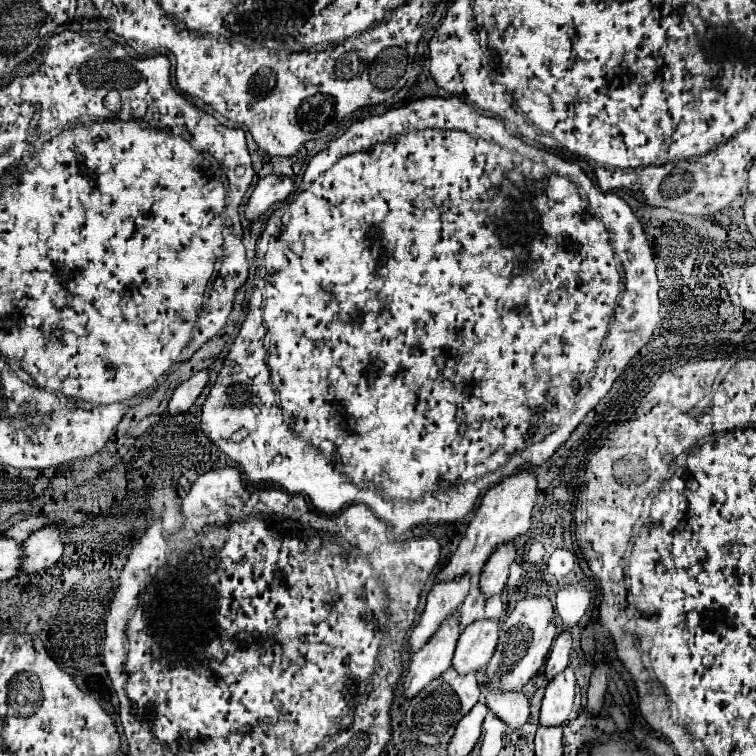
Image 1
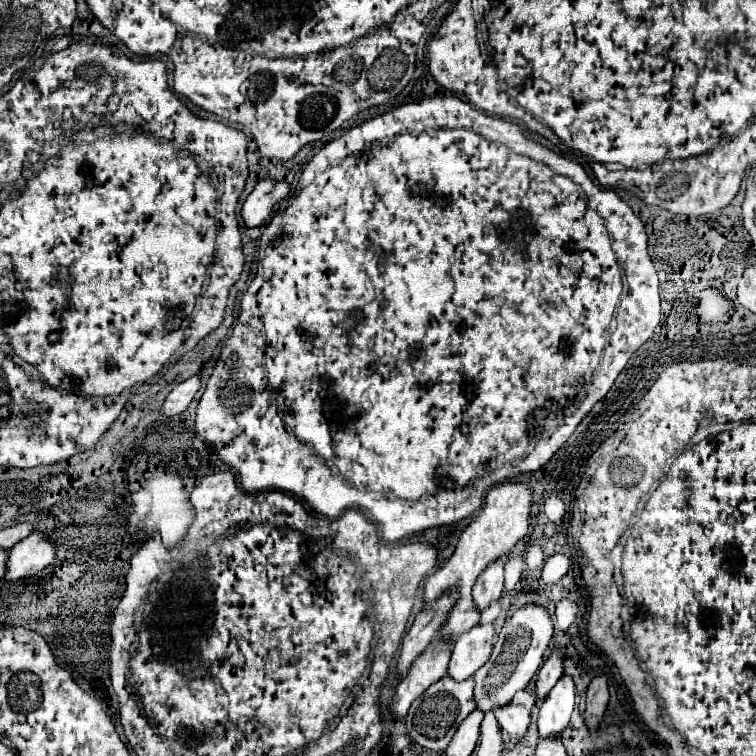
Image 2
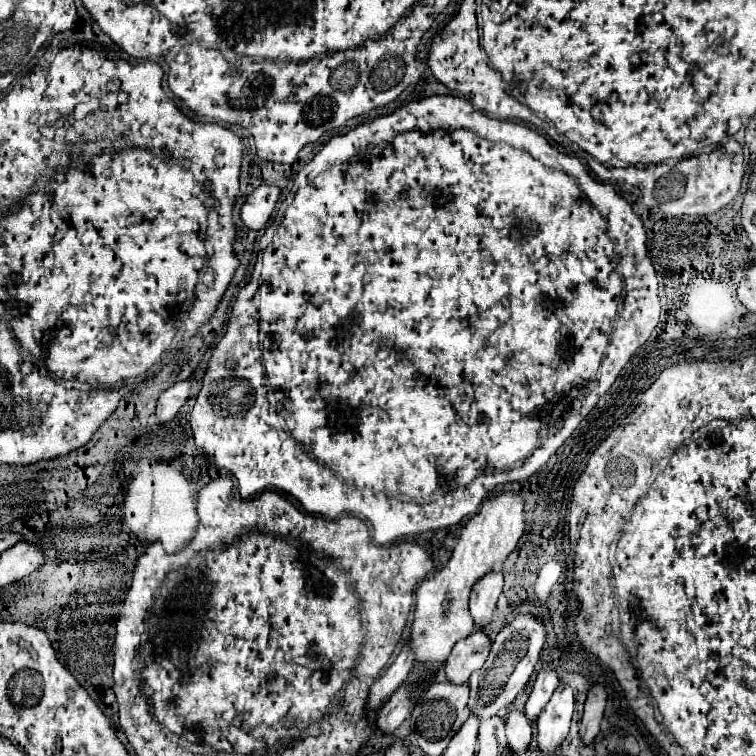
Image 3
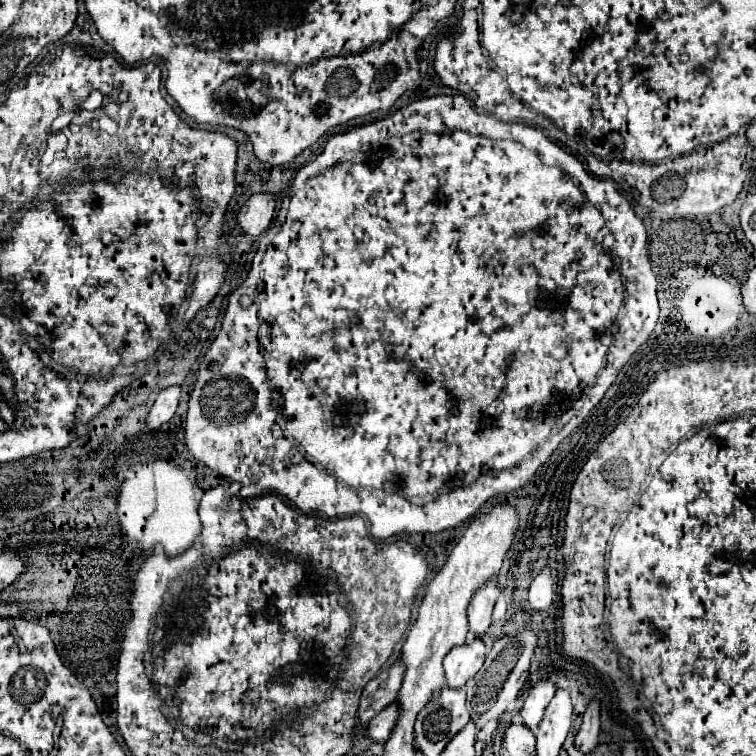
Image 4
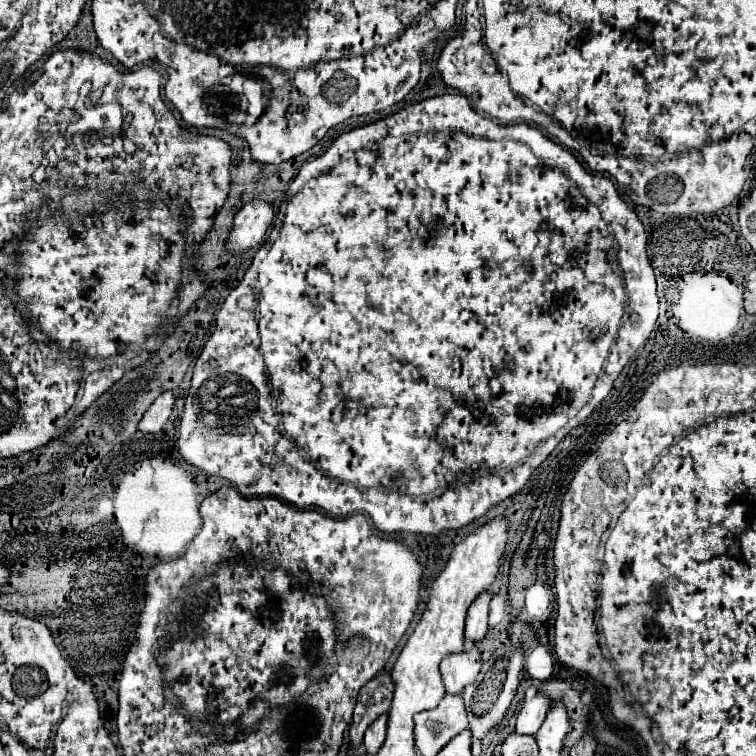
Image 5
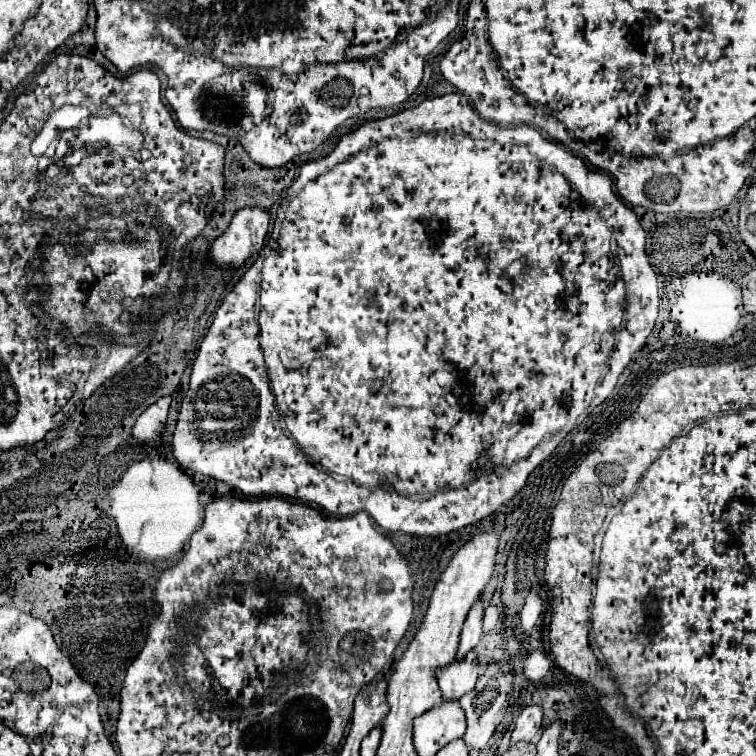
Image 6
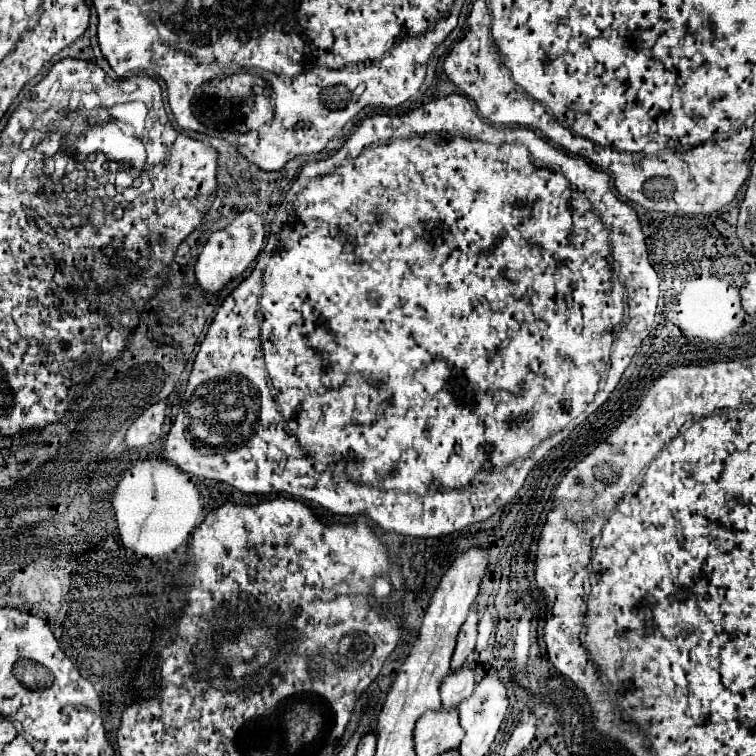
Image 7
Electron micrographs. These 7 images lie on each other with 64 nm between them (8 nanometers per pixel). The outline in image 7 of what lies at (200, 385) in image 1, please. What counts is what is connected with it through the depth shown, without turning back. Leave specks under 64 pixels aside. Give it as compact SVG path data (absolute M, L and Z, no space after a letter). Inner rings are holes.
M166 400L152 404L126 432L126 444L130 448L142 448L156 438L162 436L162 422L164 422Z

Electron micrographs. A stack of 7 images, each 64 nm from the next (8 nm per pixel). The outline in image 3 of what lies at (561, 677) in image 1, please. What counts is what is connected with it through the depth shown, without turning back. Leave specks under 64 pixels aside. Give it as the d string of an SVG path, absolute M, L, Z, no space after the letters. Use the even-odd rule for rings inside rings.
M560 684L550 702L538 716L538 748L540 752L556 752L564 742L574 714L574 694L568 684Z

